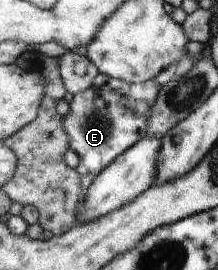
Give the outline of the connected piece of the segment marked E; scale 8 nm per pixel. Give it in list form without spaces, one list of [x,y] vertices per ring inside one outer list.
[[[98,73],[92,84],[76,93],[69,103],[69,112],[64,117],[64,127],[69,136],[69,148],[80,158],[76,172],[81,176],[83,201],[93,180],[126,150],[148,136],[149,112],[157,102],[161,85],[155,79],[143,83],[129,83]]]

